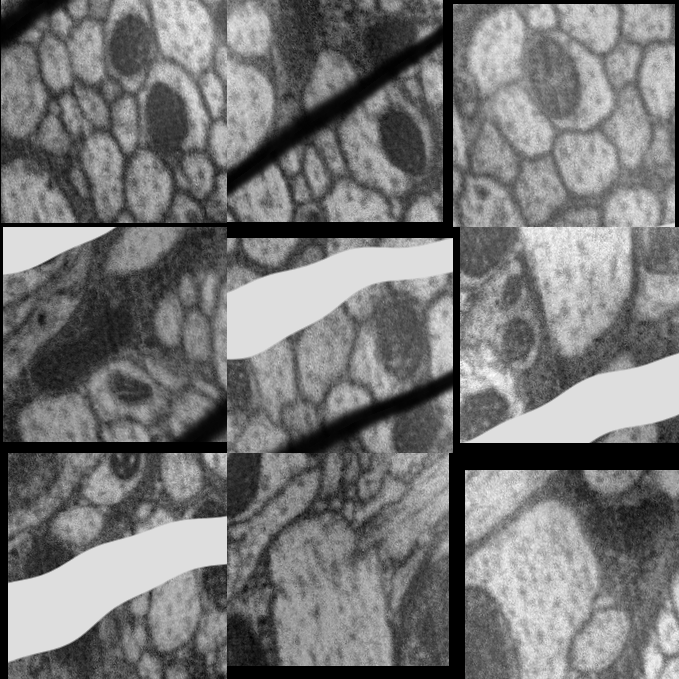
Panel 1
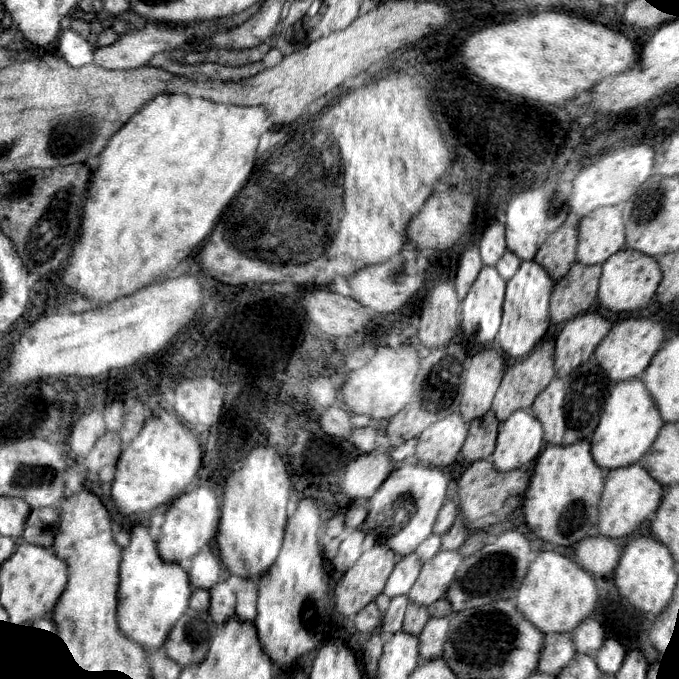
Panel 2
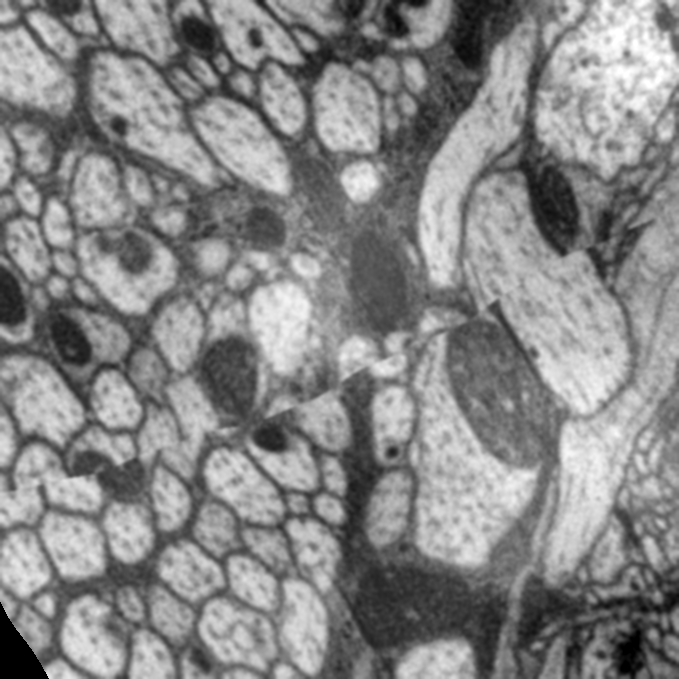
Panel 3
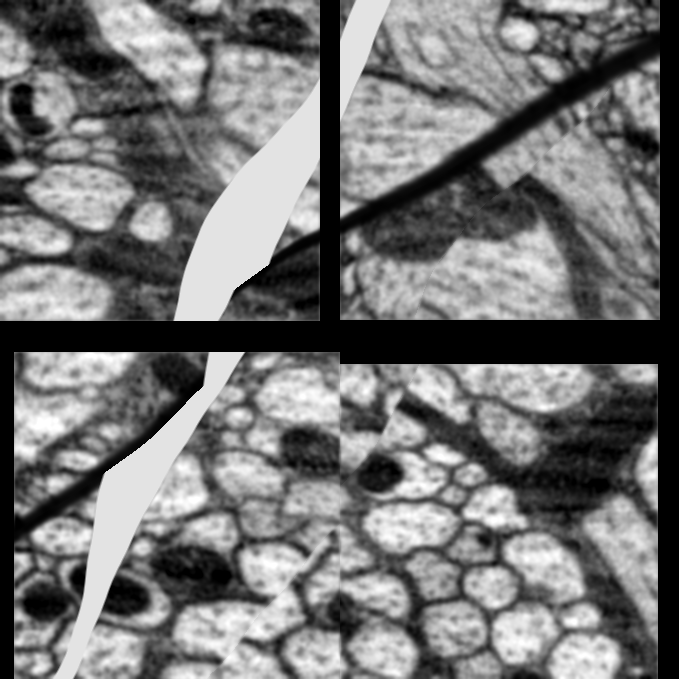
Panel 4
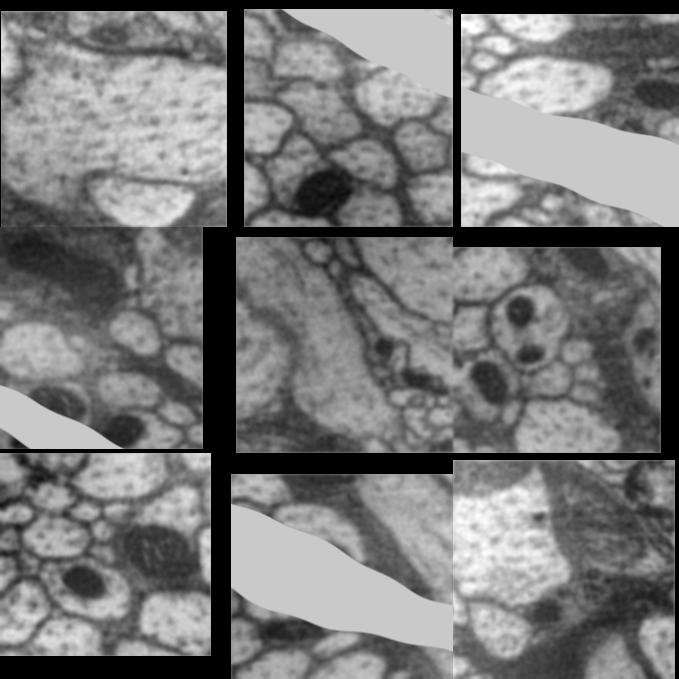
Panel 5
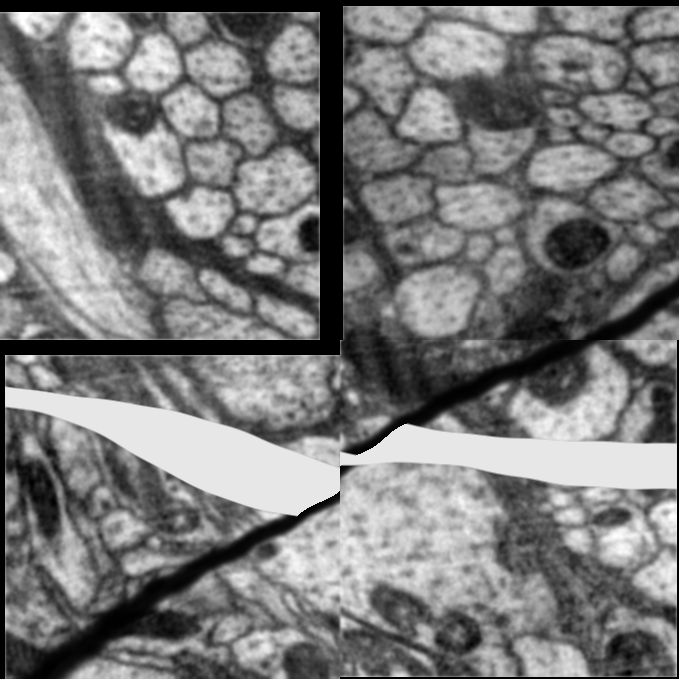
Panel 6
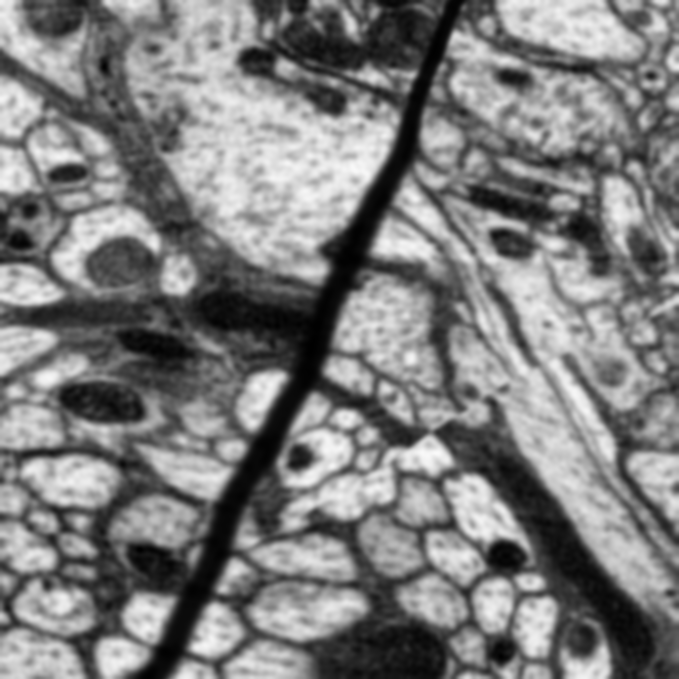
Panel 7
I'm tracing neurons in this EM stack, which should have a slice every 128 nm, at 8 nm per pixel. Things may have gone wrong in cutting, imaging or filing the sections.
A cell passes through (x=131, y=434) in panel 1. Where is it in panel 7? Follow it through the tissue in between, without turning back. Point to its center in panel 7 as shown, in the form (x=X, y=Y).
(x=0, y=167)

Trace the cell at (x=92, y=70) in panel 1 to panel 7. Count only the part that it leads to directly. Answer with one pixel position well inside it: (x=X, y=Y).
(x=16, y=546)

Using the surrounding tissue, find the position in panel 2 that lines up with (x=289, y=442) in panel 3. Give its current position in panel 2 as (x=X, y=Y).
(x=468, y=328)

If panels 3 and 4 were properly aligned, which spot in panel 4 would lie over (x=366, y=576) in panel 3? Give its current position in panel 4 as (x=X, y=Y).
(x=556, y=474)

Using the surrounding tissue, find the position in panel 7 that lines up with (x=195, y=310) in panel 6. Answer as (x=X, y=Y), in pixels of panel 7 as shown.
(x=421, y=371)

